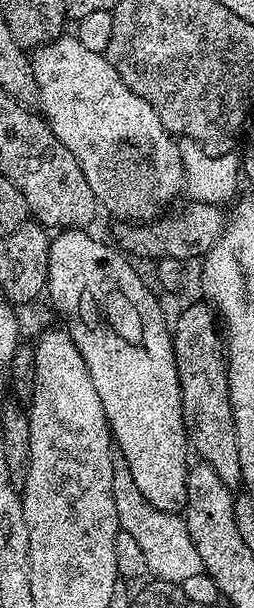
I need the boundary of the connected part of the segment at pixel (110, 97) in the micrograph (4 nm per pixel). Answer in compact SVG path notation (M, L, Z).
M61 36L35 47L31 55L32 71L40 93L38 103L48 127L70 148L74 160L86 176L86 184L94 192L97 203L120 218L129 218L129 223L144 224L165 213L164 210L185 189L184 165L177 139L158 120L158 112L142 100L118 76L118 72L104 54L90 52L74 36Z

